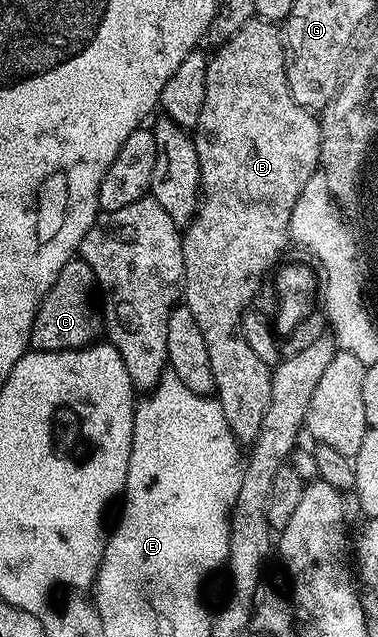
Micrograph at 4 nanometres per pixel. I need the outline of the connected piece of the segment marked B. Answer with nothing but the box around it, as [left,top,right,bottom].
[181,17,320,284]

